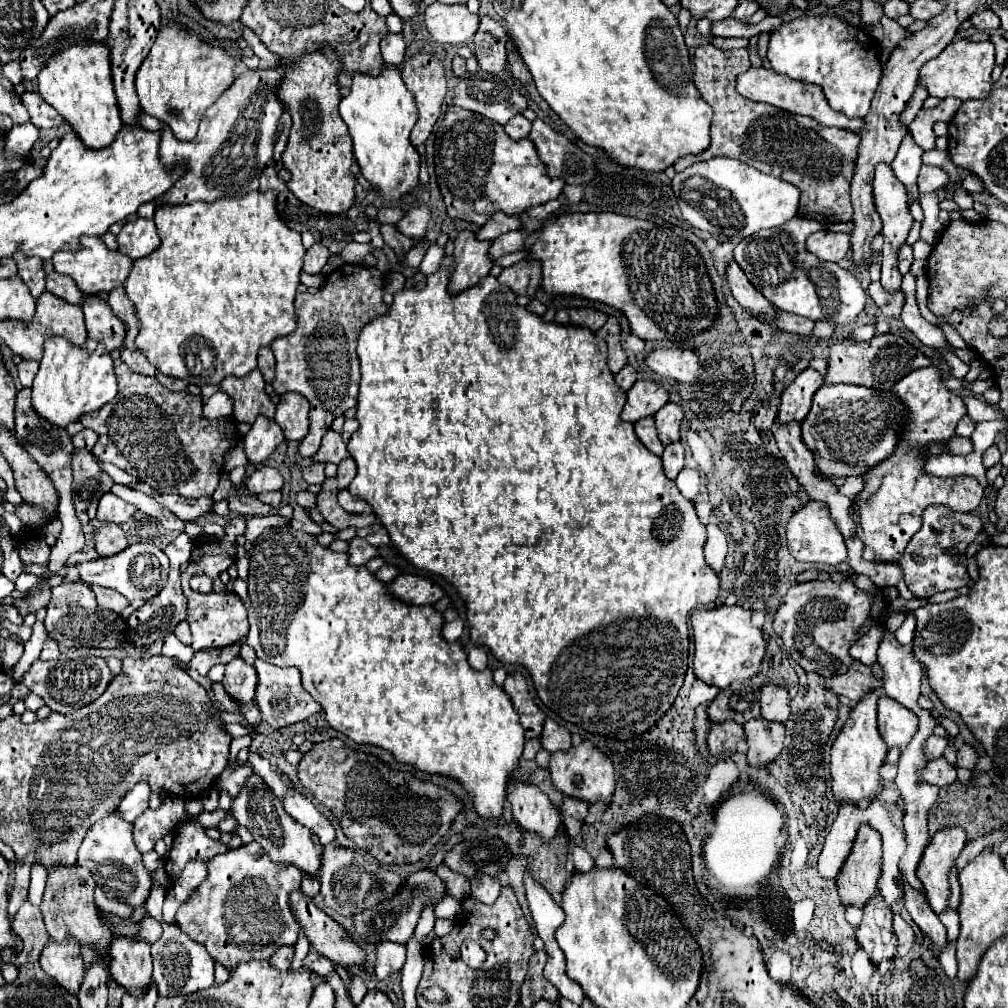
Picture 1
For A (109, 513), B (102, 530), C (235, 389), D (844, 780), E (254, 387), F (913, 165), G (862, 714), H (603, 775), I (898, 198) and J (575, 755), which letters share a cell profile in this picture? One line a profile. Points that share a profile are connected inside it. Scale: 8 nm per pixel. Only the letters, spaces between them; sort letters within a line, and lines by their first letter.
A
B
C E
D G
F
H J
I

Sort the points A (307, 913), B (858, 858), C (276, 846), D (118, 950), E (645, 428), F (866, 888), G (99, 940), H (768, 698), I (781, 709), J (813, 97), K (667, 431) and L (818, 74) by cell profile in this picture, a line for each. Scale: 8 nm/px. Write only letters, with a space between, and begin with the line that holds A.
A
B F
C
D
E
G
H I
J
K
L

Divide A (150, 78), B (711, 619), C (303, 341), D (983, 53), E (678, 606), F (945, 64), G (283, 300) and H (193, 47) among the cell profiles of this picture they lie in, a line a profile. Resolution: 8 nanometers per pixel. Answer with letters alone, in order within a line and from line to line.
A H
B
C
D F
E
G

